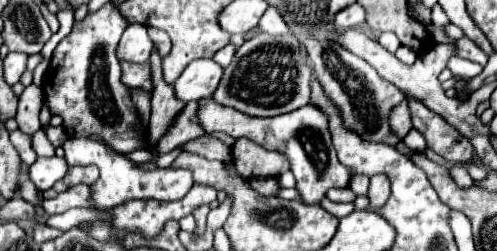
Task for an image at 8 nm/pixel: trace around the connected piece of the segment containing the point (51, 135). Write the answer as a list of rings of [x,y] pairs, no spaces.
[[[47,126],[45,128],[45,134],[47,134],[47,138],[51,140],[51,144],[55,146],[55,148],[59,148],[59,146],[63,146],[63,142],[67,140],[67,134],[65,134],[65,130],[59,126],[59,128],[53,128],[53,126]]]

